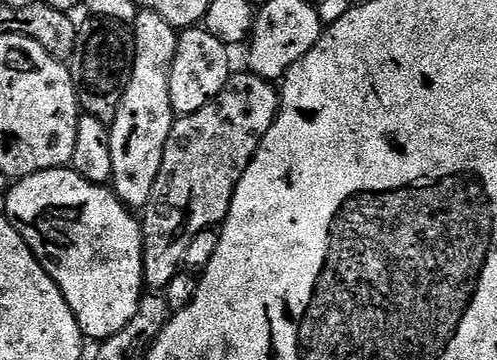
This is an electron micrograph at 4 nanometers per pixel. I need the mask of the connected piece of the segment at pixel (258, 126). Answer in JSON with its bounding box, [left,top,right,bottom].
[141,73,281,293]

